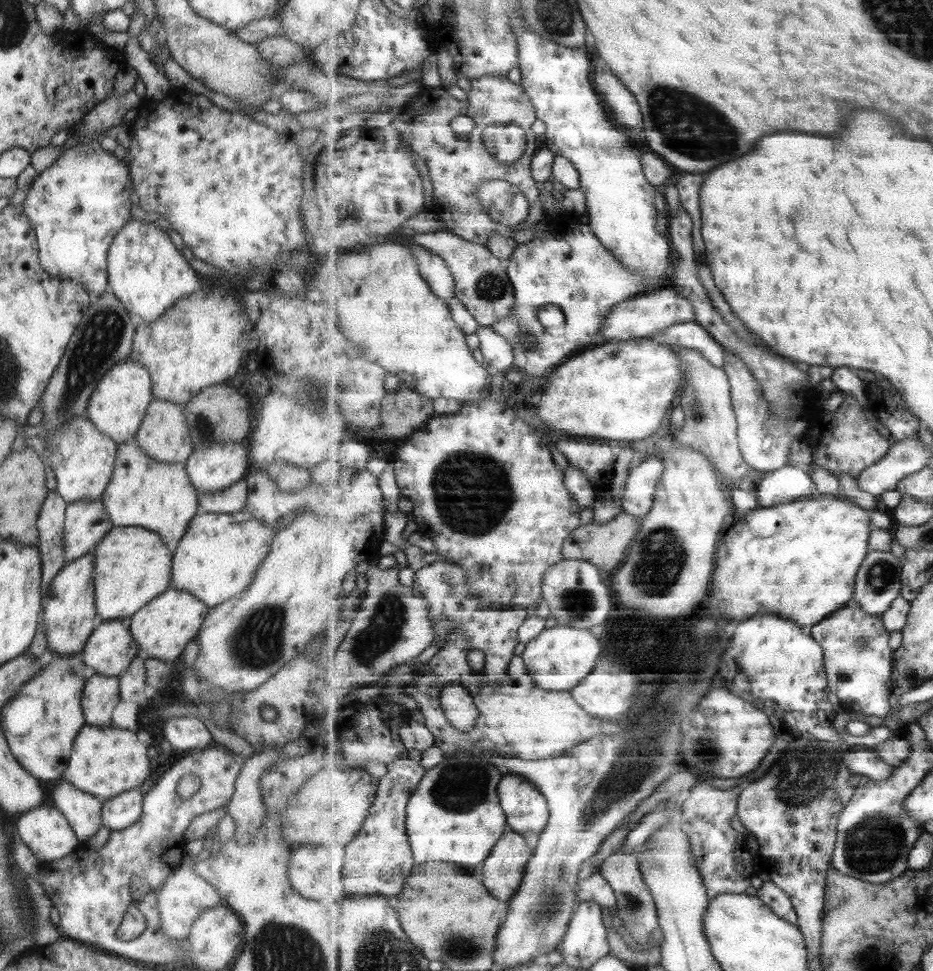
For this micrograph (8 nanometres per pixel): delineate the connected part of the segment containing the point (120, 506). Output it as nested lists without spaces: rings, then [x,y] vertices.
[[[134,438],[116,444],[113,470],[100,499],[113,525],[140,526],[155,531],[172,551],[187,528],[187,523],[199,509],[198,492],[187,476],[184,462],[157,462],[139,448]]]

